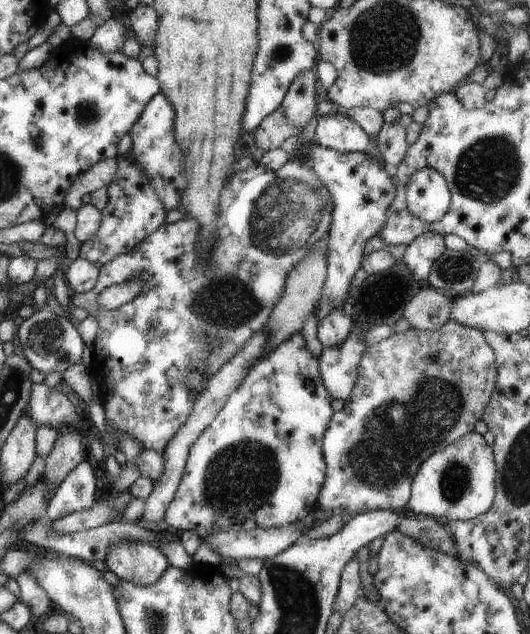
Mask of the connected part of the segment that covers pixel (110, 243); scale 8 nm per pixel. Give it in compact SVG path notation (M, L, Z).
M133 151L118 155L117 161L119 161L119 169L106 188L109 193L109 203L101 209L103 213L101 227L81 245L80 257L91 261L99 268L115 259L117 255L134 249L135 245L149 237L161 225L167 225L167 212L159 203L153 187L149 187L149 177L143 175L141 165L133 159Z

